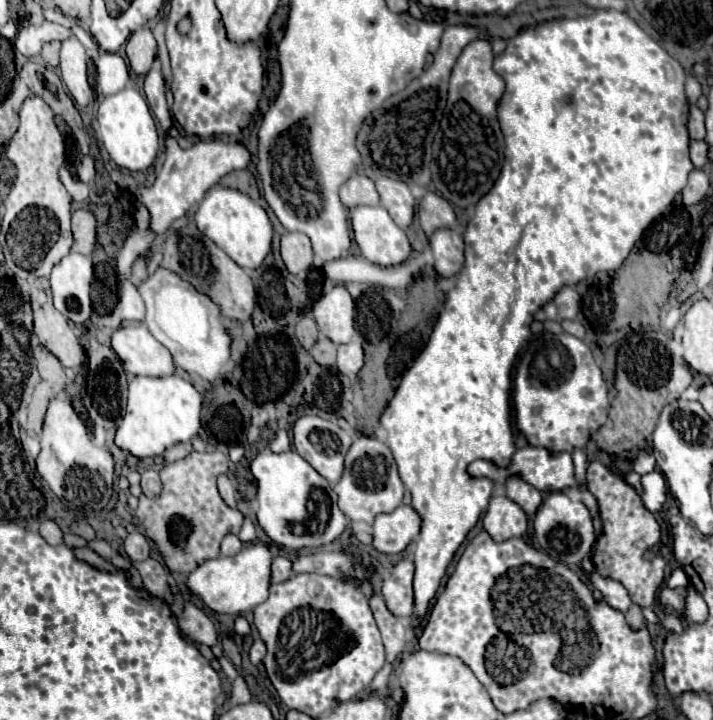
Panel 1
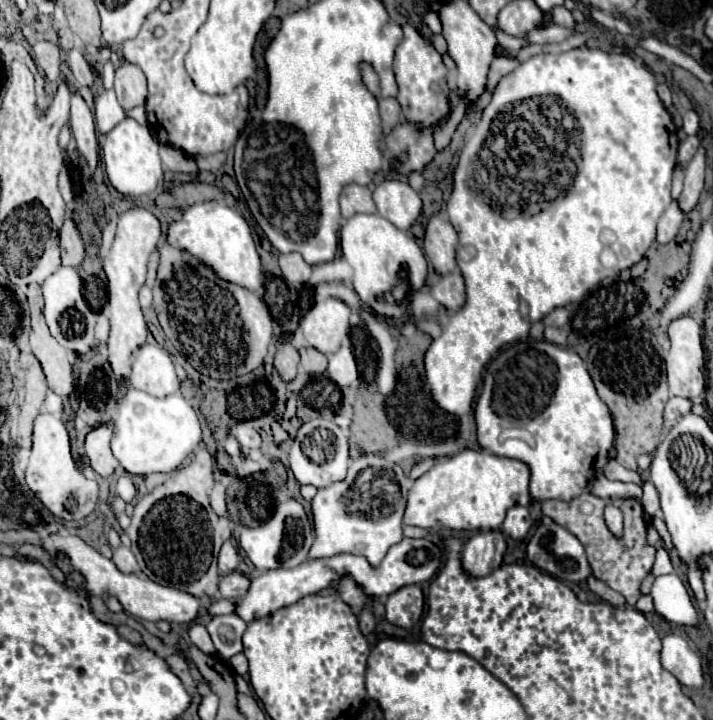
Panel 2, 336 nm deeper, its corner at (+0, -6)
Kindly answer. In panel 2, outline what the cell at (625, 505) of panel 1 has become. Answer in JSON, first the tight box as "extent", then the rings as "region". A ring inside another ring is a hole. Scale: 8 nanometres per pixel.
{"extent":[541,493,655,605],"region":[[[583,493],[573,501],[545,501],[541,507],[543,507],[543,515],[551,517],[557,525],[565,525],[565,529],[569,529],[569,533],[573,533],[585,545],[585,553],[589,557],[593,575],[605,581],[611,589],[619,591],[629,605],[635,605],[637,599],[641,597],[641,589],[639,589],[641,581],[651,573],[655,561],[655,547],[647,545],[647,527],[645,527],[641,503],[637,499],[601,499],[591,493]],[[585,501],[593,505],[593,511],[589,515],[581,513],[579,509],[579,505]],[[605,505],[615,505],[623,511],[625,531],[621,539],[615,539],[603,521]]]}

